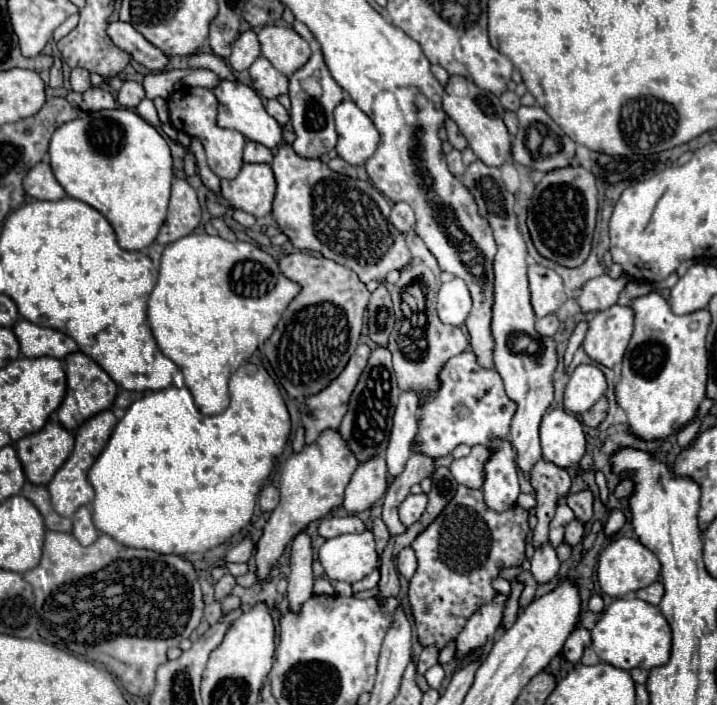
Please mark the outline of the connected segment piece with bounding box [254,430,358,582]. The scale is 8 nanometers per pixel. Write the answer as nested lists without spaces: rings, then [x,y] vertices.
[[[332,430],[330,434],[322,434],[318,442],[304,446],[300,454],[292,454],[286,460],[280,474],[280,504],[266,520],[254,552],[256,576],[262,578],[262,582],[268,580],[268,574],[276,566],[284,548],[302,528],[306,528],[312,520],[318,520],[328,514],[334,506],[342,504],[344,488],[350,482],[350,474],[354,474],[356,466],[358,462],[354,462],[354,454],[346,450],[346,442],[342,442],[340,434]]]

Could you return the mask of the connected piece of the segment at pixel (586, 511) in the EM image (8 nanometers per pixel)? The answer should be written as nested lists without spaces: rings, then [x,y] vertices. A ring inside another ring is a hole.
[[[580,490],[576,494],[566,496],[566,504],[574,510],[576,518],[582,522],[588,522],[592,518],[592,504],[594,504],[594,494],[590,490]]]

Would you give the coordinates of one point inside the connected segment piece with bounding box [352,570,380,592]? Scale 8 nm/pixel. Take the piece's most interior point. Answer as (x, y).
(371, 580)

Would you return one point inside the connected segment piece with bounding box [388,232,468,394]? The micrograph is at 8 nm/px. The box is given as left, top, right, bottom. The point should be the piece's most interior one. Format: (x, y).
(420, 343)

